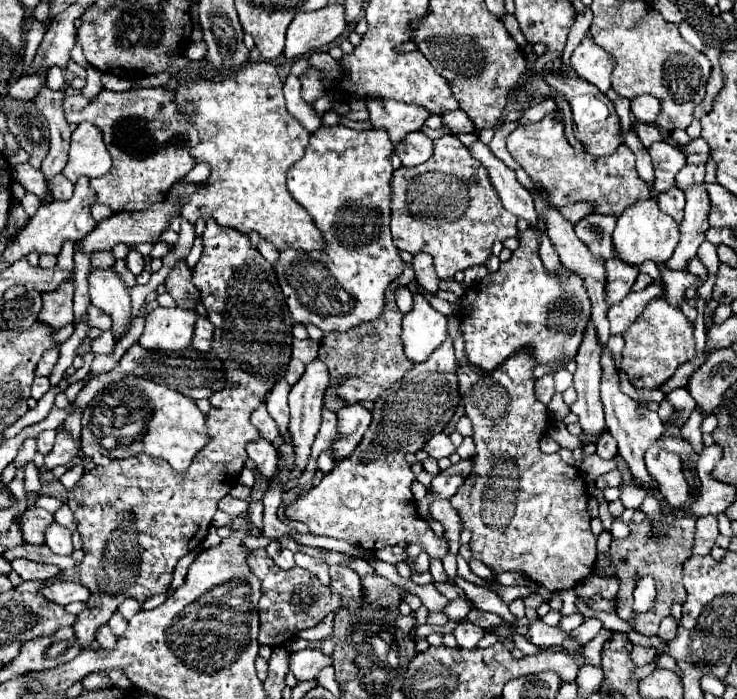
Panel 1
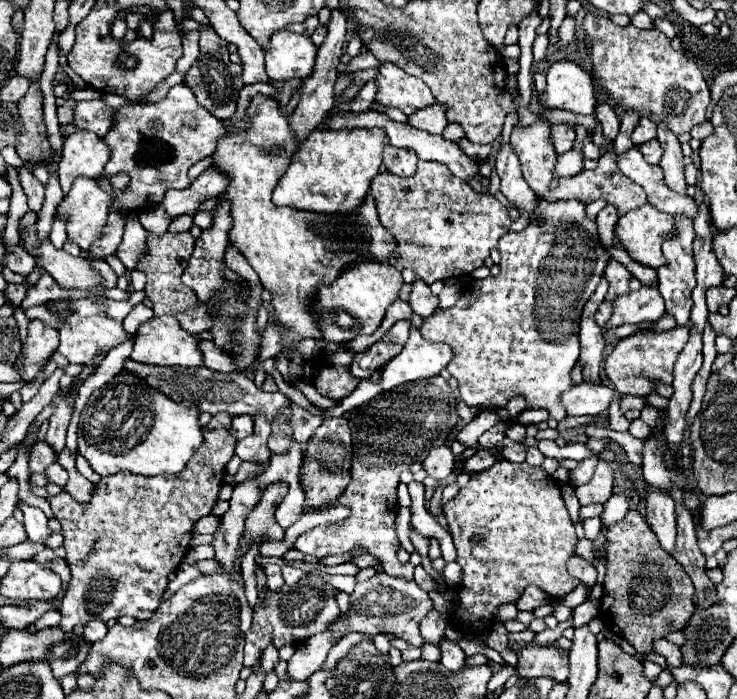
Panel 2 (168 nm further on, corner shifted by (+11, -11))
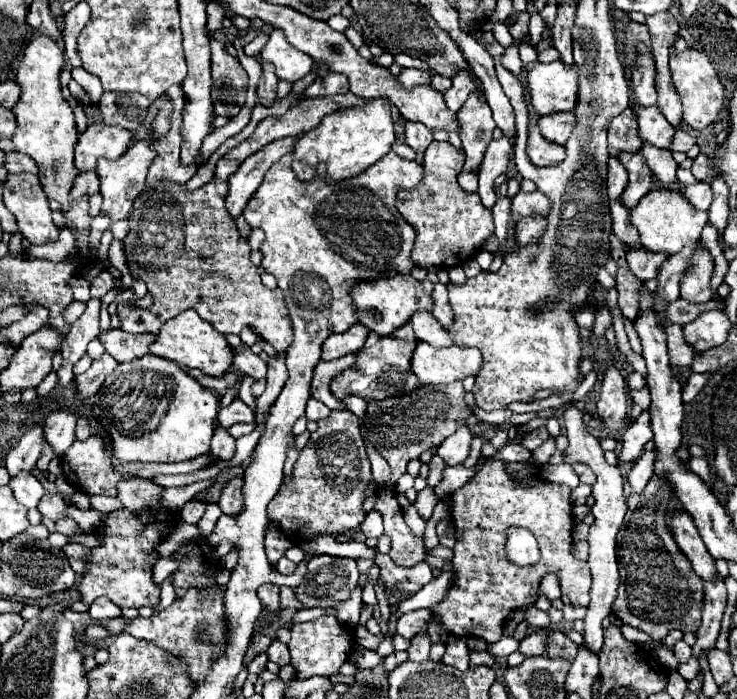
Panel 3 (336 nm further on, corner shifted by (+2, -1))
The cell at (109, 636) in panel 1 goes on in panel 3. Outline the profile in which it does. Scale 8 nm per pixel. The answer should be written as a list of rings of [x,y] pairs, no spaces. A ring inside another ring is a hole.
[[[96,598],[92,604],[90,604],[90,616],[94,618],[94,620],[104,620],[104,618],[116,618],[116,616],[120,616],[122,612],[120,612],[120,608],[110,600],[110,598]]]

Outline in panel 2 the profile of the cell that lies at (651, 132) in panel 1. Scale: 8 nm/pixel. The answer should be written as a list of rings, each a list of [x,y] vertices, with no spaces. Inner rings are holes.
[[[649,140],[649,144],[641,144],[637,146],[637,150],[643,154],[643,158],[649,162],[649,164],[659,164],[661,160],[661,146],[659,146],[659,140]]]

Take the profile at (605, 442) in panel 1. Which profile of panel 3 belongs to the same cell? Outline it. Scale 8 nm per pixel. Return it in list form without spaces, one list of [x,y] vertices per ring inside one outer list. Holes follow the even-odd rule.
[[[574,464],[574,472],[578,474],[580,482],[584,482],[584,484],[588,484],[588,486],[594,484],[594,472],[592,472],[586,464]]]

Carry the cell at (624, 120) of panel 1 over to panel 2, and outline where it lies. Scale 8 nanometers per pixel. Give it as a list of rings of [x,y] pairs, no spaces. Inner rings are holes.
[[[599,102],[597,108],[595,108],[595,116],[603,126],[603,136],[607,140],[613,140],[617,136],[617,132],[619,132],[619,118],[613,112],[613,108],[609,104],[605,104],[605,102]]]

